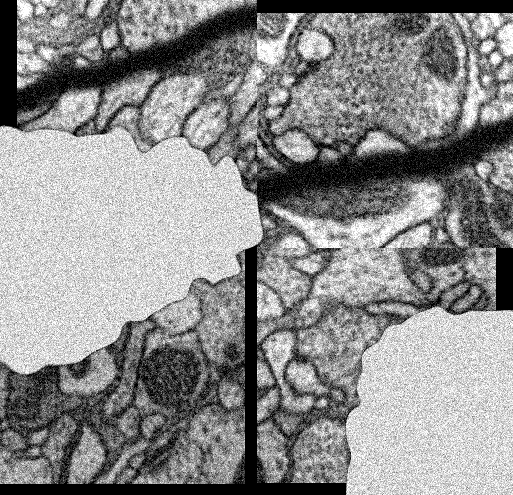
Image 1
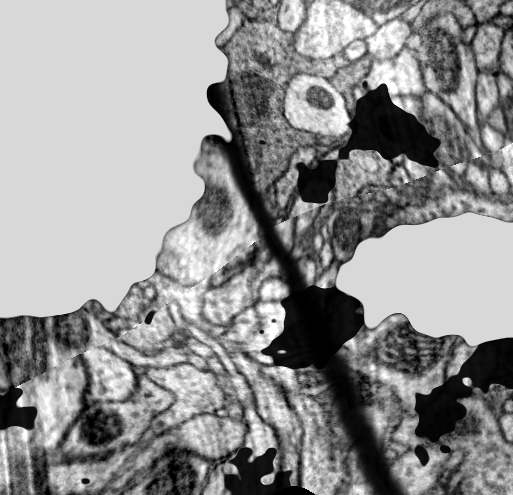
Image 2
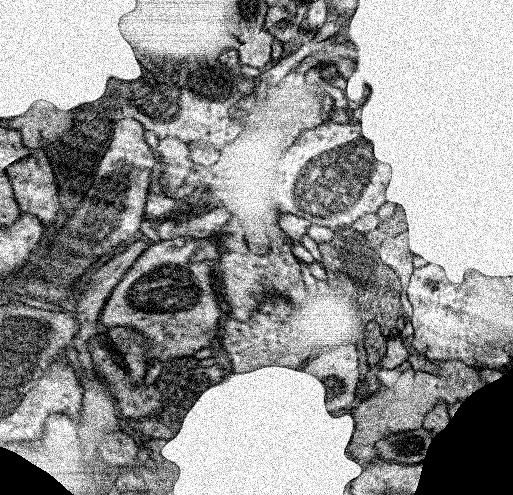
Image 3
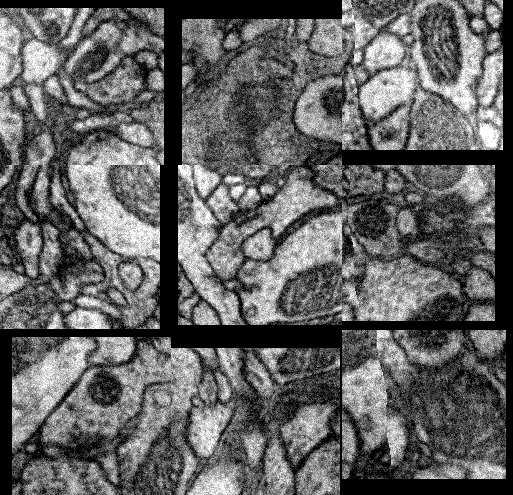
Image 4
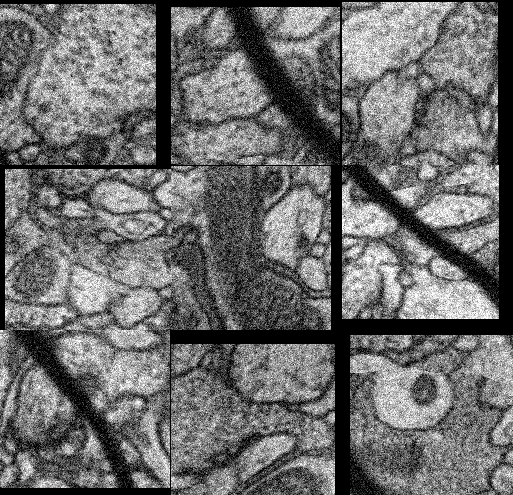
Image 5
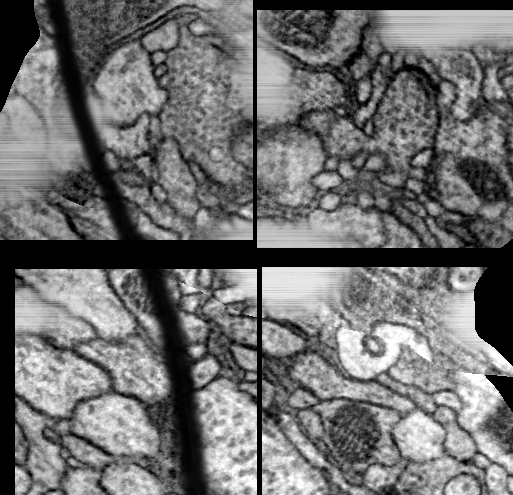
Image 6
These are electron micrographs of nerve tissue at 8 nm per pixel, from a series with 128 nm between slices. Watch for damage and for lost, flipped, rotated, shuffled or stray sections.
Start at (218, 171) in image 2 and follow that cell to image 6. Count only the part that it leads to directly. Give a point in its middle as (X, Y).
(284, 162)

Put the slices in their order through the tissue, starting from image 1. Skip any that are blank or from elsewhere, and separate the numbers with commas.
1, 6, 5, 2, 4, 3

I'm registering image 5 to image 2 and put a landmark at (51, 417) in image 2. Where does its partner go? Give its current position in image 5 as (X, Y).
(267, 238)

